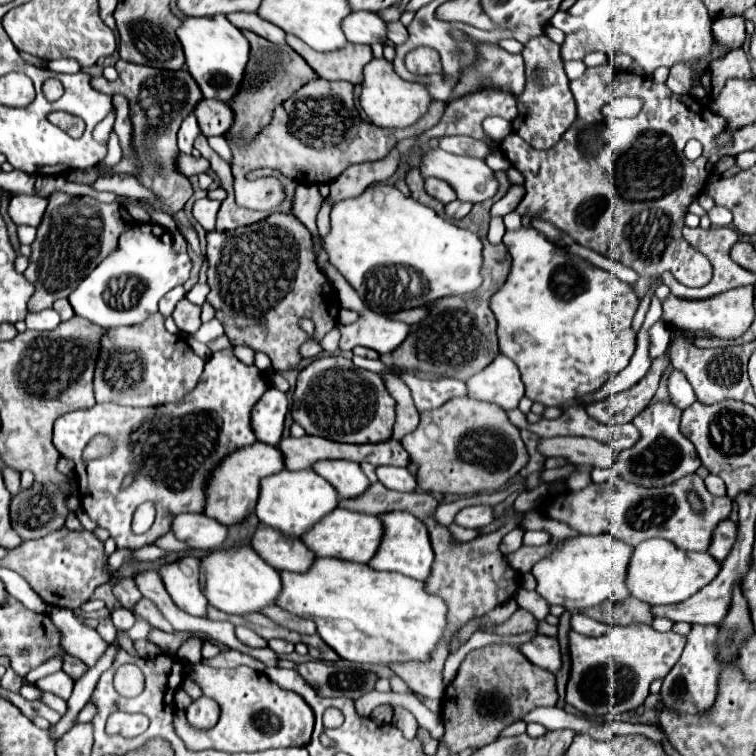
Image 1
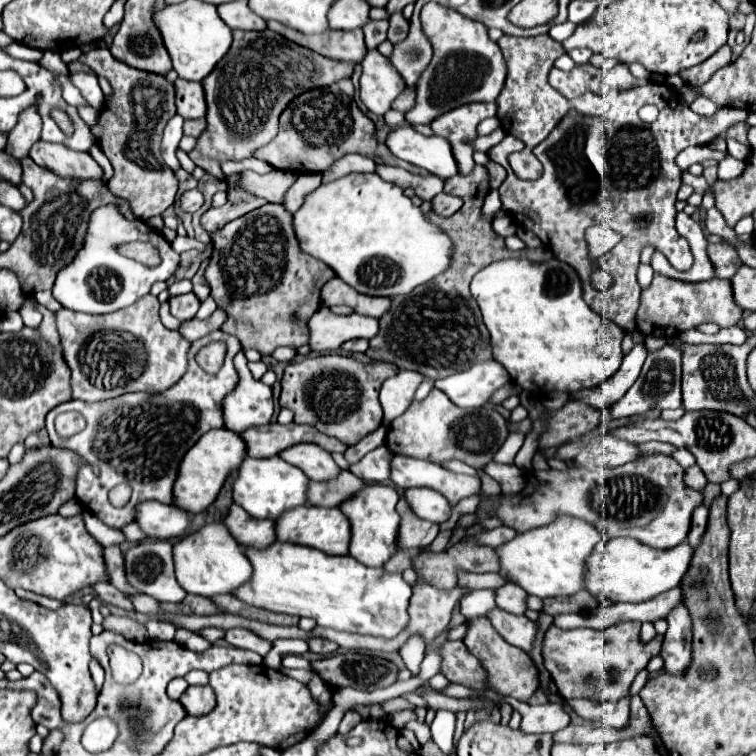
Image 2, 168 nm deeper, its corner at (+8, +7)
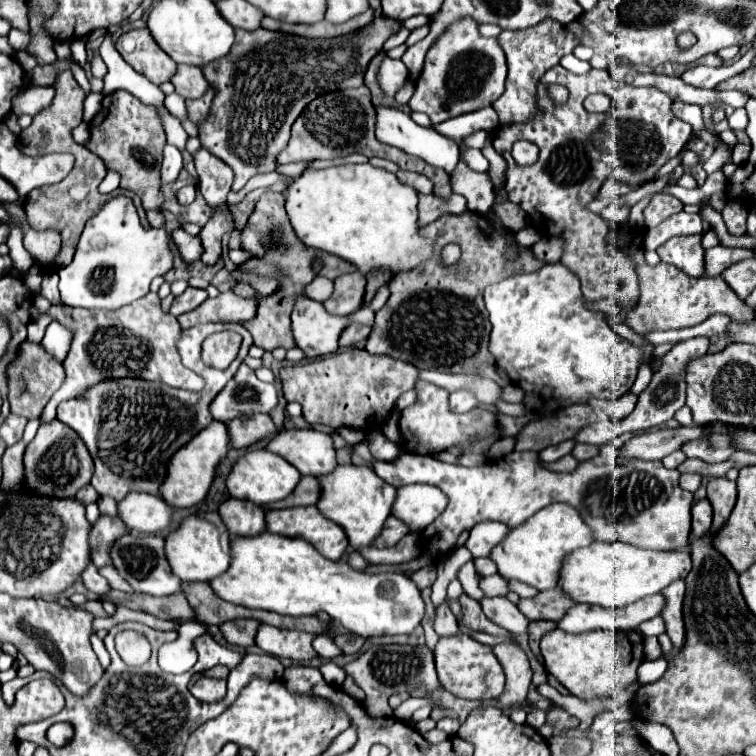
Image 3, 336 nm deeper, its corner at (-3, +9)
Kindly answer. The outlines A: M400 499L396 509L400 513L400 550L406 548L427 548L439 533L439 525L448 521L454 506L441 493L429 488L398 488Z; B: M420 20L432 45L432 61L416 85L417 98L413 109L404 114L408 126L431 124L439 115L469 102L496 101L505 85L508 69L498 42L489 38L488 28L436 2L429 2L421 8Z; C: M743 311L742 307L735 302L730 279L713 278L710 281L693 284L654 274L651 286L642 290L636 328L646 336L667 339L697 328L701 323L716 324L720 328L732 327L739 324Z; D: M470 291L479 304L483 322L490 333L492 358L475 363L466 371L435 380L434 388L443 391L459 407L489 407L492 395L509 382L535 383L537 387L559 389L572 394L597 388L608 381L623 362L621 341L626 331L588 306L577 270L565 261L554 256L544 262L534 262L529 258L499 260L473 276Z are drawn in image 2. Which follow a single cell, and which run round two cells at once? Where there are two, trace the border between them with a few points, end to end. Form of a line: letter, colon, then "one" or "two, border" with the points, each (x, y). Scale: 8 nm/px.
A: two, border (405, 489), (402, 495), (411, 509), (419, 517), (435, 522), (438, 525)
B: one
C: one
D: two, border (492, 358), (507, 371), (511, 381)

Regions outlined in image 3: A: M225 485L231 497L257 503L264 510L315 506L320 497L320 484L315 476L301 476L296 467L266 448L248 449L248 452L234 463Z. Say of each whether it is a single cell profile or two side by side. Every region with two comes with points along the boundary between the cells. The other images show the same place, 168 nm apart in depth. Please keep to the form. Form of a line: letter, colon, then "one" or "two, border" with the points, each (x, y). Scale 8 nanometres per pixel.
A: two, border (301, 476), (289, 494), (274, 502), (261, 505)

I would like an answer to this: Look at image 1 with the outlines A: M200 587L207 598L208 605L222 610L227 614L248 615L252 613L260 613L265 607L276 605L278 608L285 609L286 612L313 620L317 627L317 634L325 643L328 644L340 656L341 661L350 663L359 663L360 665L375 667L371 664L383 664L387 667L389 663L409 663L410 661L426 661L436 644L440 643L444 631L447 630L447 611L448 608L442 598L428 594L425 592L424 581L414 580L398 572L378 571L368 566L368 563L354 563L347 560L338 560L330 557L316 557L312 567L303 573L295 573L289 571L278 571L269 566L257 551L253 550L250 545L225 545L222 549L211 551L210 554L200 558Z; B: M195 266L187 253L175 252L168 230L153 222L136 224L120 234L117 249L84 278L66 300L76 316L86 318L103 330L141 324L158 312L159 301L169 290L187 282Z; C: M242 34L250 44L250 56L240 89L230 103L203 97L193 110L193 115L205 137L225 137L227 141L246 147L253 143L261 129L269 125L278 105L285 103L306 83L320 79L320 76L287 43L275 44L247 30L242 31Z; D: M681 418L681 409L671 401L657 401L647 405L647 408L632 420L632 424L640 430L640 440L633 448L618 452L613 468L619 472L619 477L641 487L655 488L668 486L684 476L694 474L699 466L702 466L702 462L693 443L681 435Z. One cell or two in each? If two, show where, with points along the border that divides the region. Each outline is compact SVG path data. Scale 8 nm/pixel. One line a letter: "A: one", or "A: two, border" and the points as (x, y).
A: two, border (279, 571), (280, 591), (275, 599), (276, 604)
B: one
C: two, border (228, 103), (227, 105), (232, 112), (232, 124), (224, 133), (224, 136)
D: one

